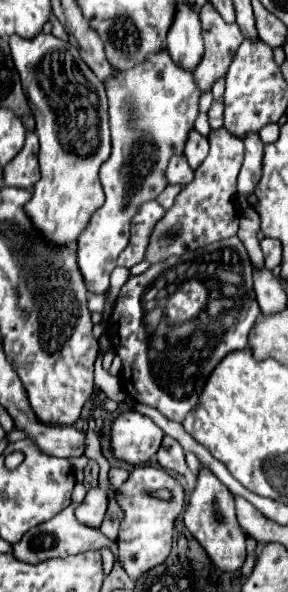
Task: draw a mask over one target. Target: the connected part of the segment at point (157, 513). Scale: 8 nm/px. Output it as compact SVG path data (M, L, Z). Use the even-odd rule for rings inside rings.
M136 467L136 469L132 469L130 479L120 489L116 489L116 493L120 493L118 495L120 499L116 499L116 501L124 511L124 519L120 523L118 534L119 560L126 573L132 573L132 575L146 573L146 567L150 571L156 565L164 563L166 557L170 555L172 535L174 535L174 521L182 513L186 491L164 469ZM156 487L172 489L172 493L174 493L172 501L162 501L162 499L154 497L152 493L156 491Z

